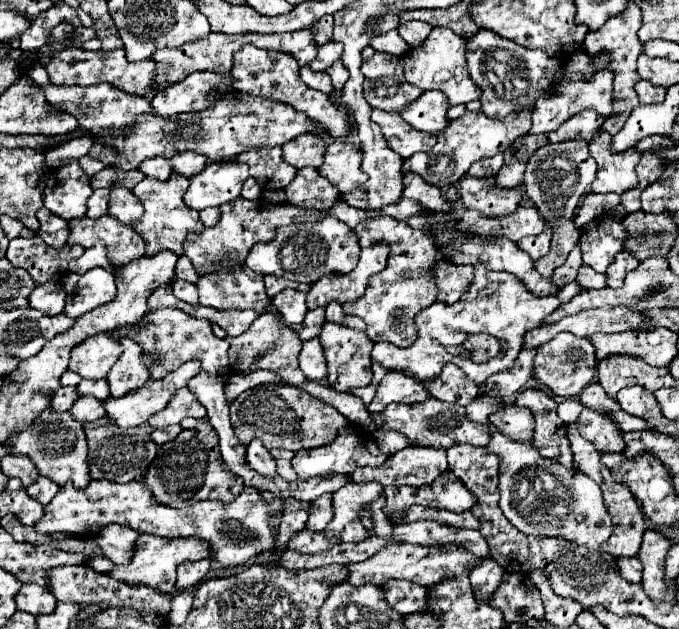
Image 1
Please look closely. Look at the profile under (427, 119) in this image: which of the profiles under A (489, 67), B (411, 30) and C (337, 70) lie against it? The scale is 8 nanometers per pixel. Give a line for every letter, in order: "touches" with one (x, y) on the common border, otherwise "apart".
A: apart
B: apart
C: apart

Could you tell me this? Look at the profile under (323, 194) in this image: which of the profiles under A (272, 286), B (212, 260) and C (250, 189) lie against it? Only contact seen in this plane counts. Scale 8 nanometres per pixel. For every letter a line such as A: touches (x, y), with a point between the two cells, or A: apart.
A: apart
B: touches (312, 210)
C: apart

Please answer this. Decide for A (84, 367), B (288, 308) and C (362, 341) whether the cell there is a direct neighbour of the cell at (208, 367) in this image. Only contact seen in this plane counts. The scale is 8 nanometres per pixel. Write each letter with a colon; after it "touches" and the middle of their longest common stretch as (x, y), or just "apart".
A: touches (113, 338)
B: apart
C: apart

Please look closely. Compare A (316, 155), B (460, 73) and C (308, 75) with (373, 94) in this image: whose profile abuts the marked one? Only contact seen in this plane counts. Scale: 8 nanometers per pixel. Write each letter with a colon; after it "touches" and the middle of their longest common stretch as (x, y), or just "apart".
A: apart
B: touches (407, 79)
C: apart

